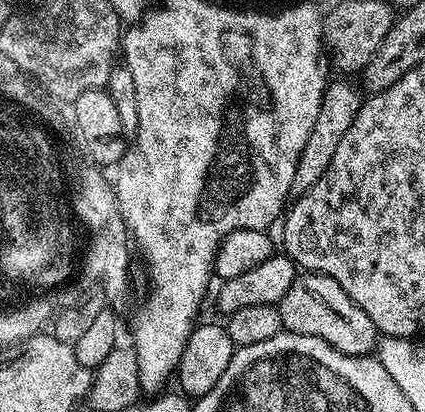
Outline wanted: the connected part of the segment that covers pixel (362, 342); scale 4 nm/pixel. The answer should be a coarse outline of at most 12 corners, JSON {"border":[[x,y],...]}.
{"border":[[296,275],[284,329],[370,356],[381,333],[333,278]]}

